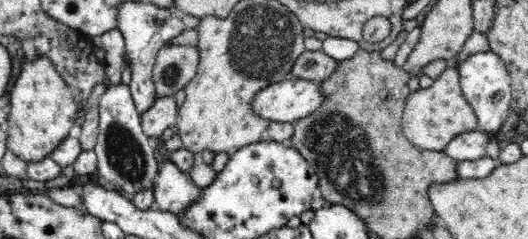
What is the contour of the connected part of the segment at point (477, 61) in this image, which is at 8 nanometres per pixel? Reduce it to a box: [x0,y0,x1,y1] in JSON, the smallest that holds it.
[458,52,512,134]

